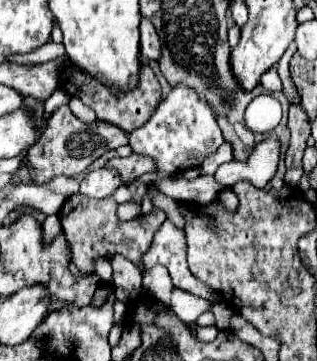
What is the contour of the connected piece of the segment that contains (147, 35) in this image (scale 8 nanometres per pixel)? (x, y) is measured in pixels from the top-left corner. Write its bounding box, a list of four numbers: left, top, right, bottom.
[141,18,161,62]

